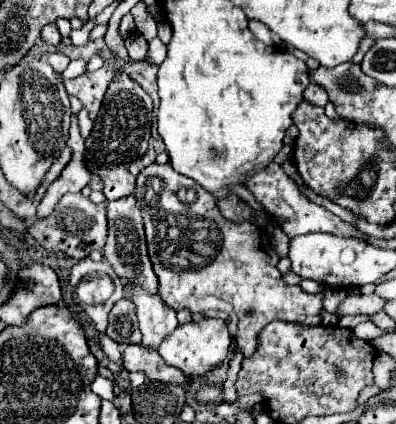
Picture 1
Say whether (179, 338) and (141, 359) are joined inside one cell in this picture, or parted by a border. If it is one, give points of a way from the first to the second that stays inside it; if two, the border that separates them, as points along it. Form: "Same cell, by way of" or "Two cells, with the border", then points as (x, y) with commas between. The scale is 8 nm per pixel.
Two cells, with the border (158, 349), (161, 358), (169, 366), (174, 366), (183, 374), (189, 375), (194, 379)

